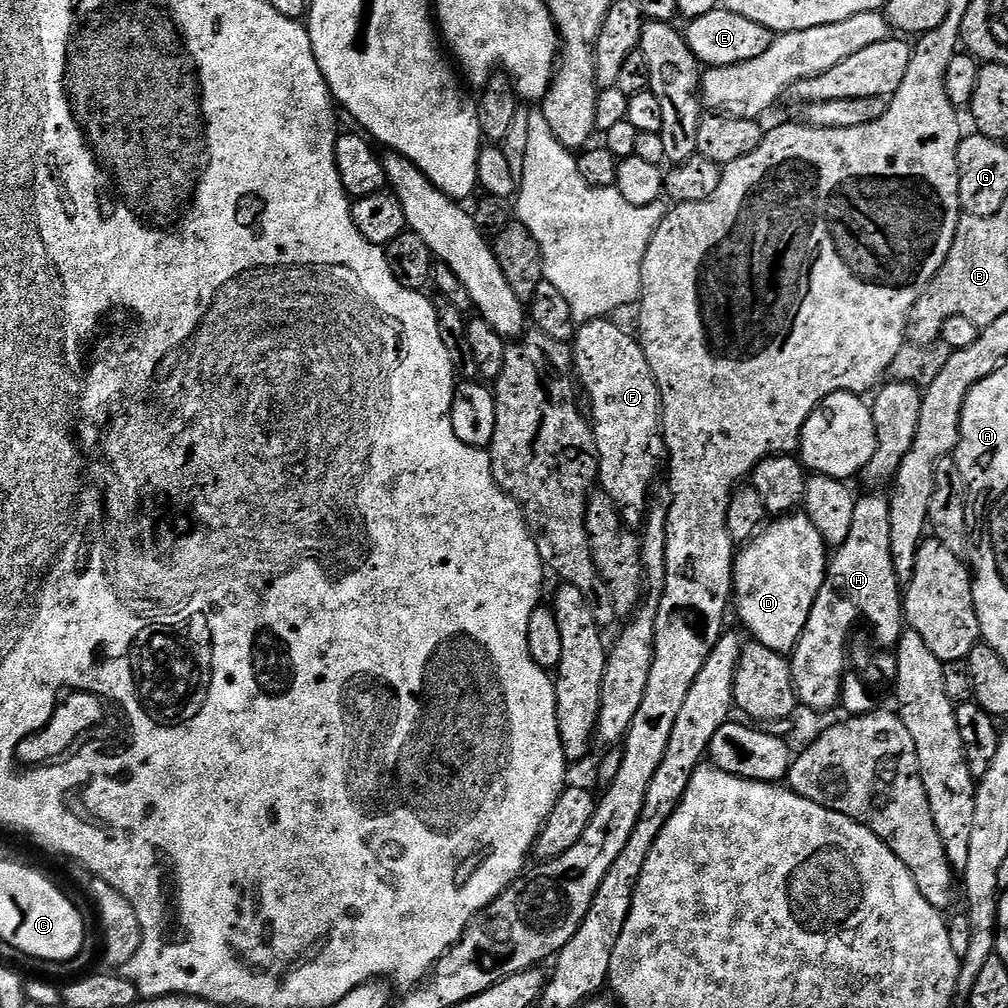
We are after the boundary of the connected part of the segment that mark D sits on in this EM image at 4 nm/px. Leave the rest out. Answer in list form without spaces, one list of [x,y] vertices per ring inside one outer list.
[[[797,510],[765,523],[741,548],[744,549],[741,552],[739,549],[732,569],[734,612],[740,615],[741,622],[752,631],[751,639],[755,643],[781,654],[791,653],[810,618],[810,610],[828,573],[829,545],[825,544],[812,519],[803,511]]]

